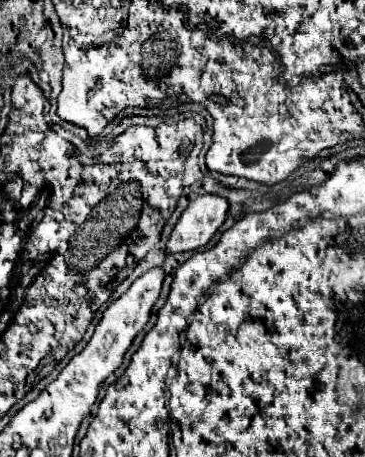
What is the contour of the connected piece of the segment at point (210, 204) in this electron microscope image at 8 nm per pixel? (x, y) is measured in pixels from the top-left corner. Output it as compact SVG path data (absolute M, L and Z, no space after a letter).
M202 194L192 200L174 226L166 250L186 252L204 246L226 220L228 208L228 200L218 194Z

